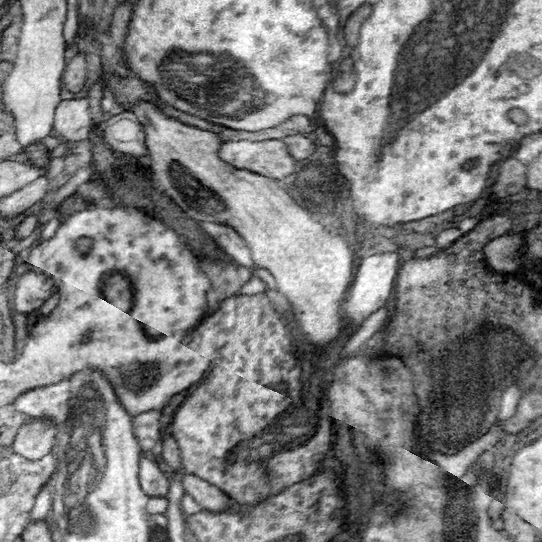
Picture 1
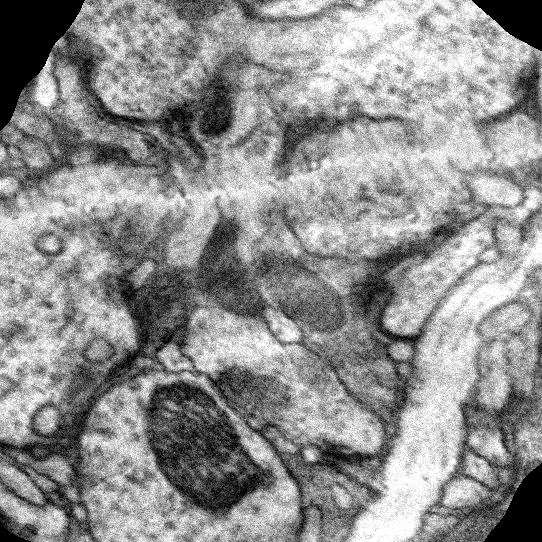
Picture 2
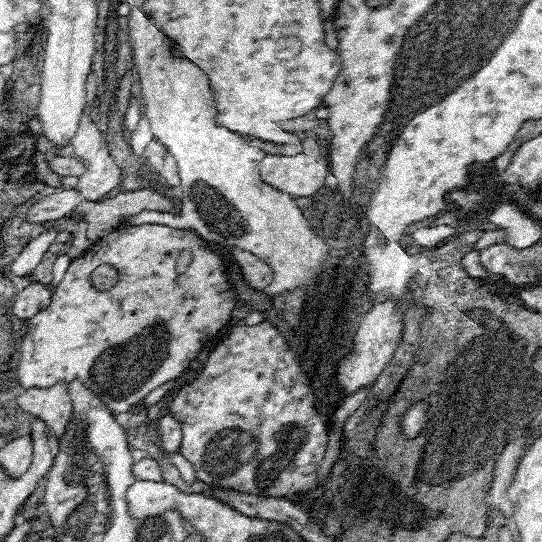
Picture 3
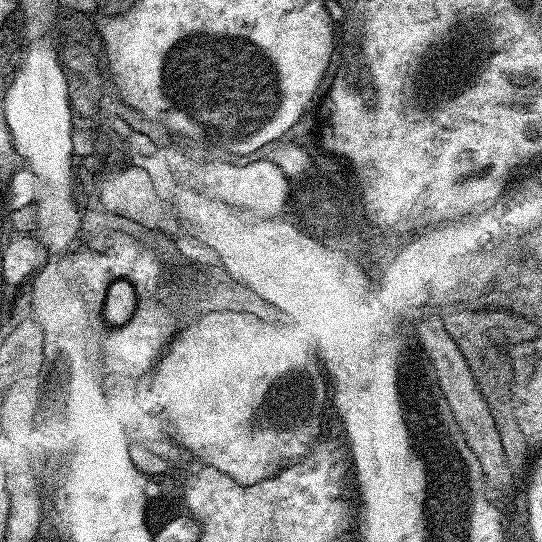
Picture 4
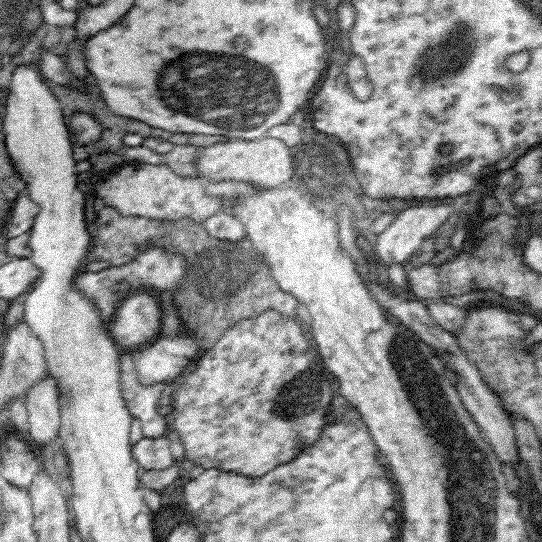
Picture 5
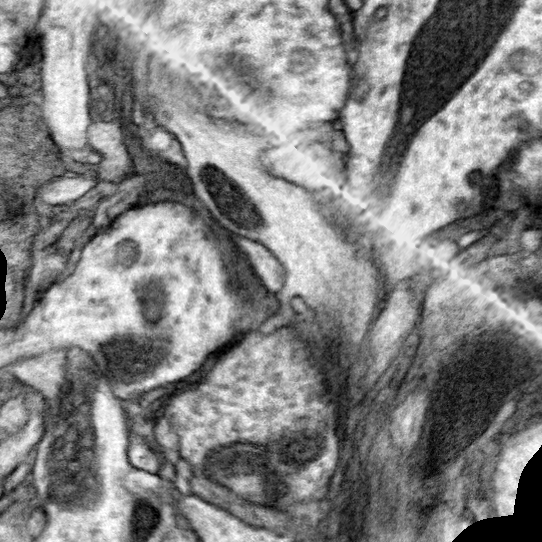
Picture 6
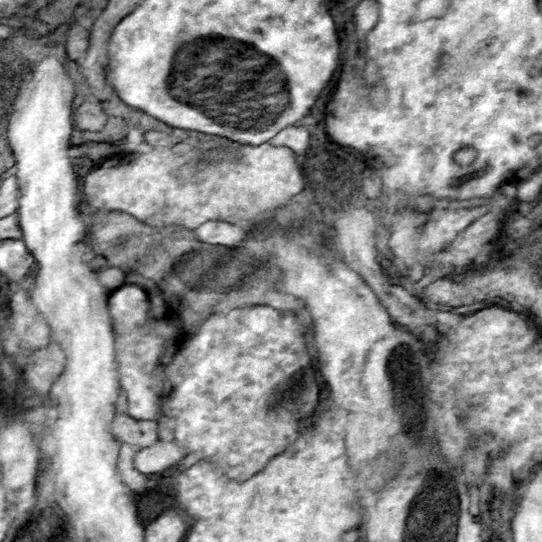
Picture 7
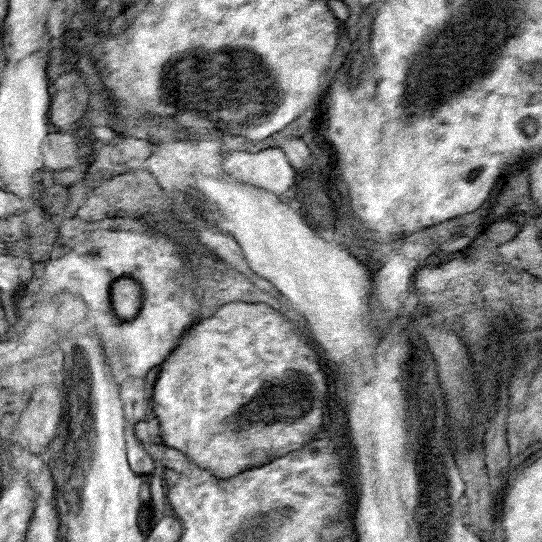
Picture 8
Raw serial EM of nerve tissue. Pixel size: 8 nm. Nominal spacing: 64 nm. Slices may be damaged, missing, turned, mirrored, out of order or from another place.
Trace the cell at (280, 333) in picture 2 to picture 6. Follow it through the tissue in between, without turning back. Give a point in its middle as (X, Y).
(265, 264)

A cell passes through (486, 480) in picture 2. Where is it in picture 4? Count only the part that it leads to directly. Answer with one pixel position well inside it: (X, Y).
(27, 220)

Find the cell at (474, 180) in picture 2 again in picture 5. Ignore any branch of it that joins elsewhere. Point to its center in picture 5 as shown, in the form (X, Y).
(153, 479)

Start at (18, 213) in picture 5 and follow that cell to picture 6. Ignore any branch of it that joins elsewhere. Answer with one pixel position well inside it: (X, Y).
(66, 191)

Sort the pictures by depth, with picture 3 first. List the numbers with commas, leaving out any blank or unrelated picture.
3, 6, 1, 8, 4, 5, 7, 2

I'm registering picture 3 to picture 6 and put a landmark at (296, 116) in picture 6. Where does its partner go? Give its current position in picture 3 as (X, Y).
(281, 105)

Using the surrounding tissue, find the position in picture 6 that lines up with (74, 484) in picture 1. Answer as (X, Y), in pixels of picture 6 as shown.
(58, 449)

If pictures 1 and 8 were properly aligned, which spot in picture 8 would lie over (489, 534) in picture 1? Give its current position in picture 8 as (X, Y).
(457, 529)

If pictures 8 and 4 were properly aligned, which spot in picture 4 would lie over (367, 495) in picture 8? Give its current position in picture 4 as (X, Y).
(367, 504)

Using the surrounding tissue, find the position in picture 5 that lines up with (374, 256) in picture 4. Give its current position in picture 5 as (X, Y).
(361, 228)

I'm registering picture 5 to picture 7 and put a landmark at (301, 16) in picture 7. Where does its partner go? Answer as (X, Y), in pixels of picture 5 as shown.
(285, 20)

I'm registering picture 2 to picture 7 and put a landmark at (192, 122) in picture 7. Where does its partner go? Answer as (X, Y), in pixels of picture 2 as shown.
(250, 434)

